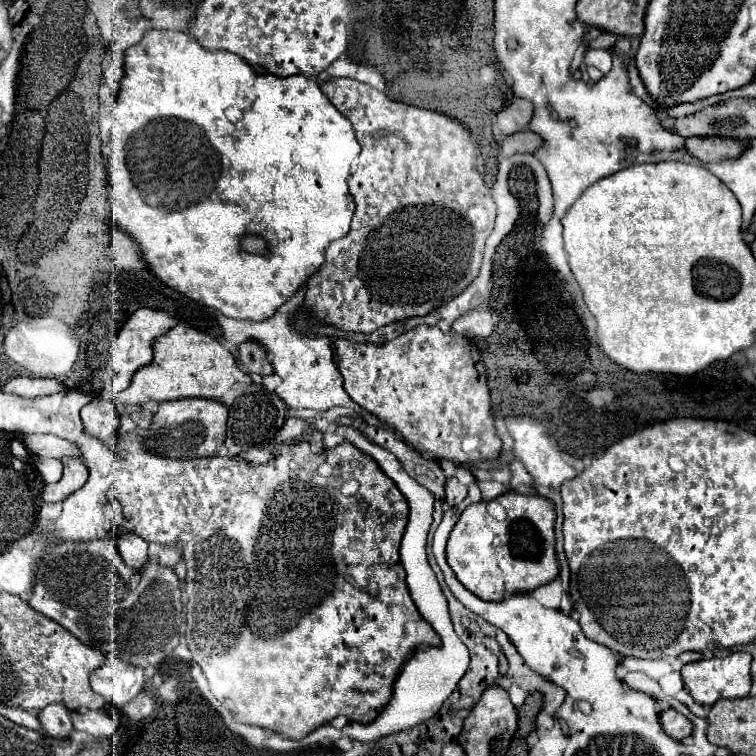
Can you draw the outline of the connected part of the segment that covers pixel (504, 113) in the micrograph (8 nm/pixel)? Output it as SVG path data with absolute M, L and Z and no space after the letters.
M514 99L508 107L504 107L500 113L496 113L496 125L504 135L524 131L532 119L532 111L534 111L534 107L530 101Z

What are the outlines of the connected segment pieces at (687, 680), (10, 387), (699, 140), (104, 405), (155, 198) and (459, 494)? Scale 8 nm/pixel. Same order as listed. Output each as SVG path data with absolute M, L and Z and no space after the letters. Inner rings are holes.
M736 651L724 657L712 657L712 659L702 659L698 663L686 663L680 673L682 673L684 685L688 687L696 703L714 705L718 699L740 699L750 693L750 685L752 685L750 661L752 657L748 653Z
M14 377L2 387L2 391L14 393L20 397L44 397L66 389L68 387L58 379L30 379L30 377Z
M692 137L686 141L686 149L700 163L720 163L740 157L748 149L748 143L750 141L736 141L730 137Z
M92 399L80 411L82 423L86 433L104 441L110 449L116 449L116 435L118 435L118 413L112 401L106 399Z
M148 29L148 31L144 33L142 41L136 43L136 45L132 45L132 47L126 49L126 53L124 53L124 79L122 79L122 85L120 85L120 91L118 91L116 97L114 97L112 101L106 99L106 89L104 89L102 79L100 80L98 90L99 122L103 120L103 117L112 117L110 121L106 119L107 122L112 122L109 139L110 155L108 155L108 183L110 183L110 187L108 187L108 207L106 207L106 209L108 209L108 215L110 215L110 221L112 221L114 227L118 227L120 231L126 231L126 233L140 245L140 257L142 257L142 261L146 261L146 267L148 267L160 281L164 281L168 287L172 287L172 289L184 293L188 299L192 299L192 301L210 310L220 311L222 315L226 315L226 317L230 317L230 319L240 319L240 321L264 321L264 317L272 317L272 313L276 313L276 309L282 307L282 305L320 269L320 265L324 263L324 257L326 257L326 247L328 247L334 239L340 239L340 237L346 237L346 235L348 235L348 231L350 231L350 221L352 221L352 215L354 215L354 201L352 201L352 195L348 193L348 183L346 183L346 179L348 179L352 161L360 155L360 145L358 145L358 141L356 141L356 137L354 137L354 129L352 129L350 121L328 101L326 95L322 95L322 91L320 91L316 79L304 77L304 75L292 75L292 77L282 77L282 79L272 77L272 75L256 75L256 71L254 71L248 63L244 63L238 55L232 55L232 53L228 53L228 51L208 51L208 49L204 49L202 45L198 45L196 39L192 39L190 35L186 35L186 33L182 33L182 31ZM102 104L106 107L105 109L107 109L107 104L109 104L112 107L111 113L104 114ZM246 235L258 235L258 237L262 237L262 239L270 245L270 253L268 253L266 257L256 255L256 253L248 253L248 251L242 247L242 239L244 239Z
M456 477L446 481L446 503L456 507L458 503L462 503L466 497L466 485L460 483Z

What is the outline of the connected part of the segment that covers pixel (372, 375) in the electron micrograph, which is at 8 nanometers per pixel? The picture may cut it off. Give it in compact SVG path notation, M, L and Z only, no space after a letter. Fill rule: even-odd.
M418 325L380 347L336 341L334 361L352 401L392 425L418 453L458 463L490 461L500 455L502 443L490 415L484 363L466 337Z

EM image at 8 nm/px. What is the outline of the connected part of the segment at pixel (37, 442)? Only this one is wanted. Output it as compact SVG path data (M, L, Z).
M26 435L24 437L26 449L40 457L80 457L80 451L76 445L62 441L60 437L54 435Z

